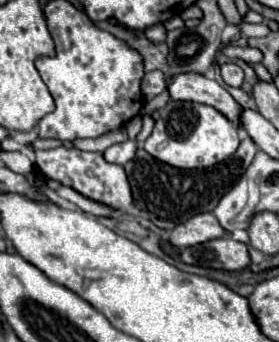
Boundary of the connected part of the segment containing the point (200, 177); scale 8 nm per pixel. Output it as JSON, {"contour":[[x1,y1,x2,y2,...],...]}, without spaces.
{"contour":[[242,134,238,150,228,160,224,160,224,164,216,164,206,170,178,170,152,158,146,150,138,150,136,158,124,164,134,194,134,206,148,212,148,218,156,226,166,230,172,230,176,224,186,222,196,214,212,212,218,200,240,180,244,170,250,166,256,150,258,146,252,142,252,138,248,138,248,134]]}

